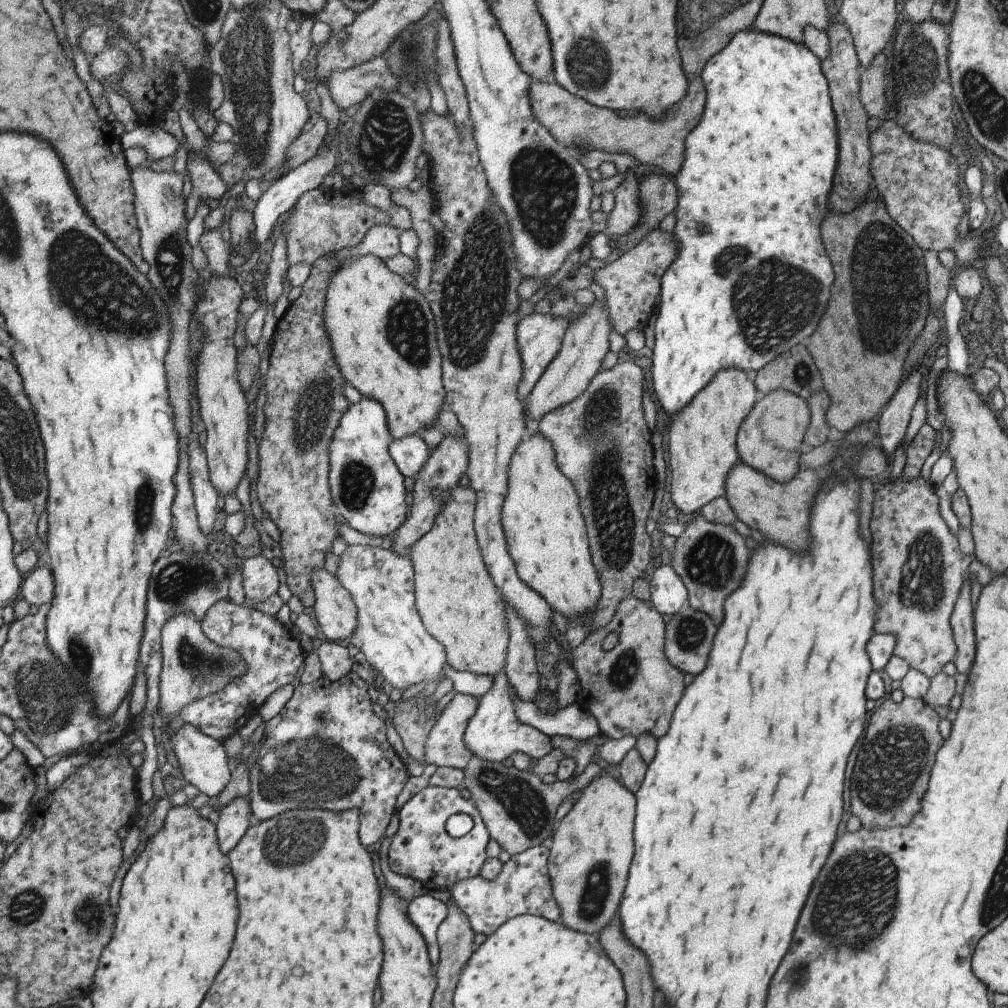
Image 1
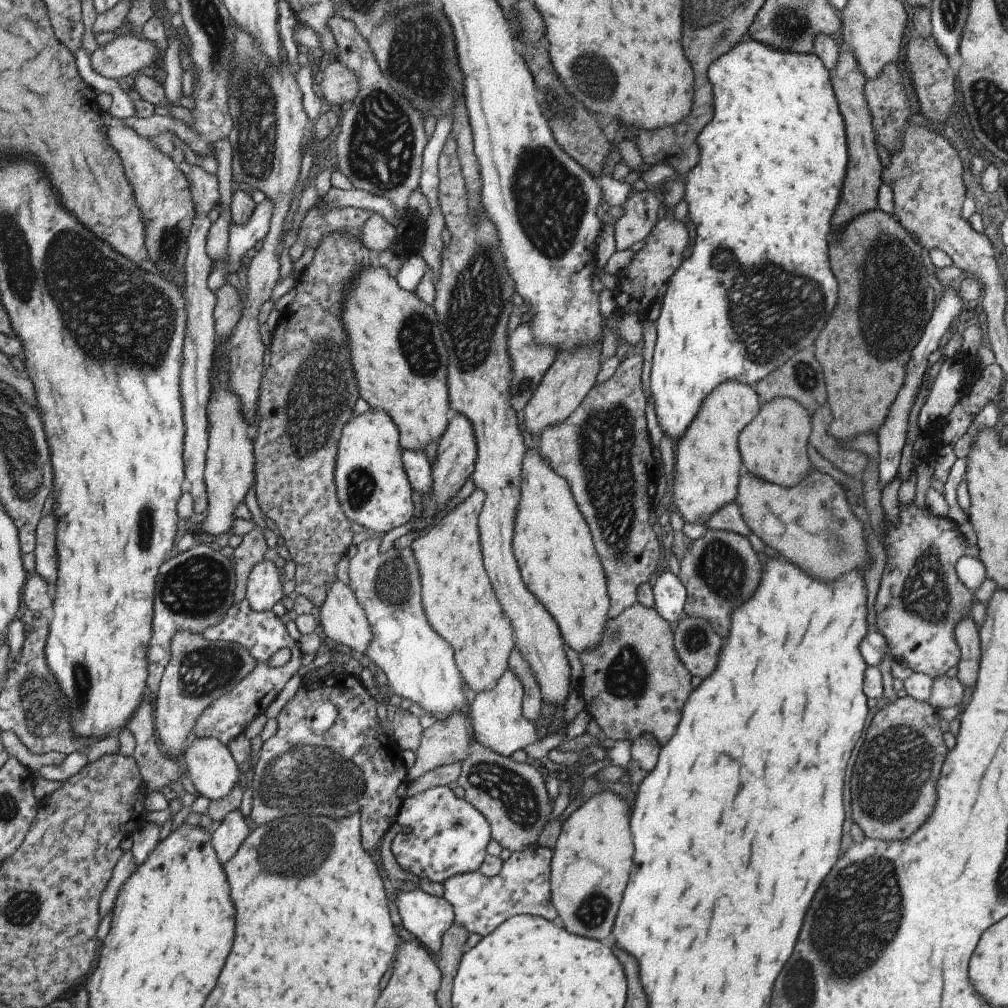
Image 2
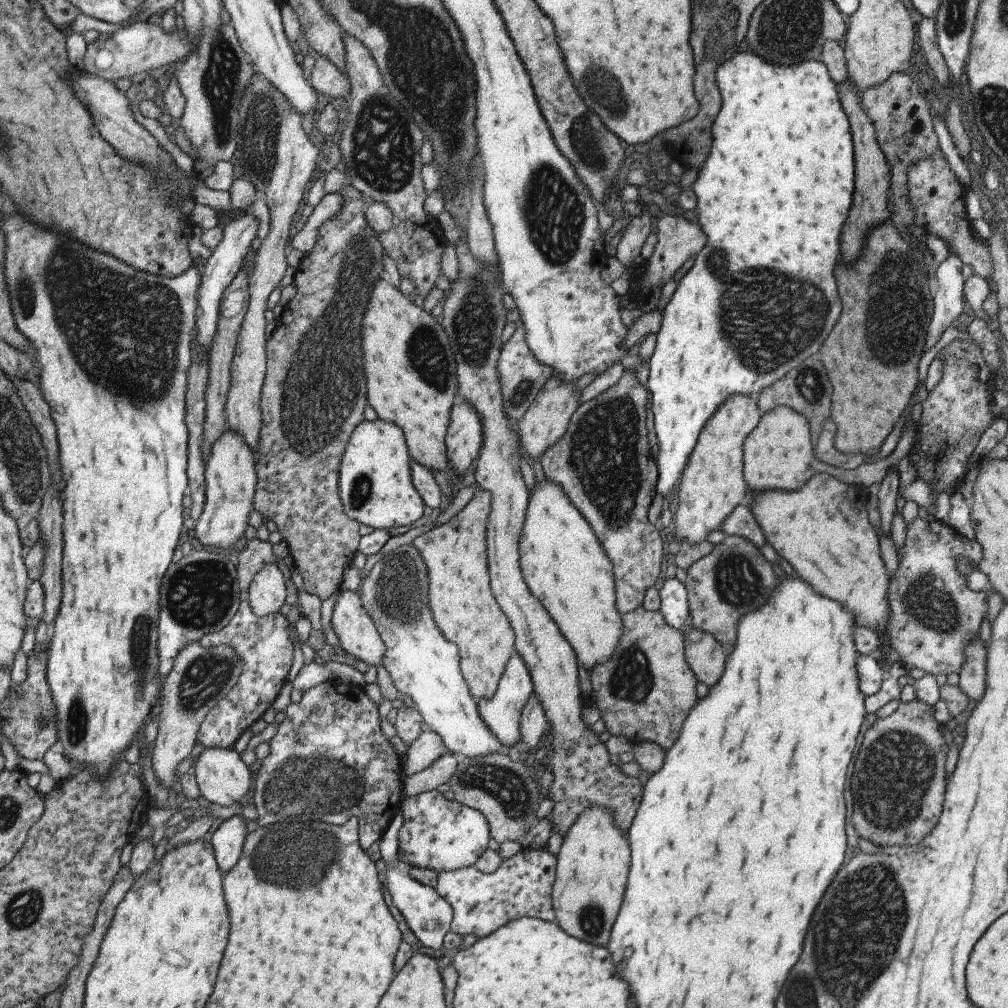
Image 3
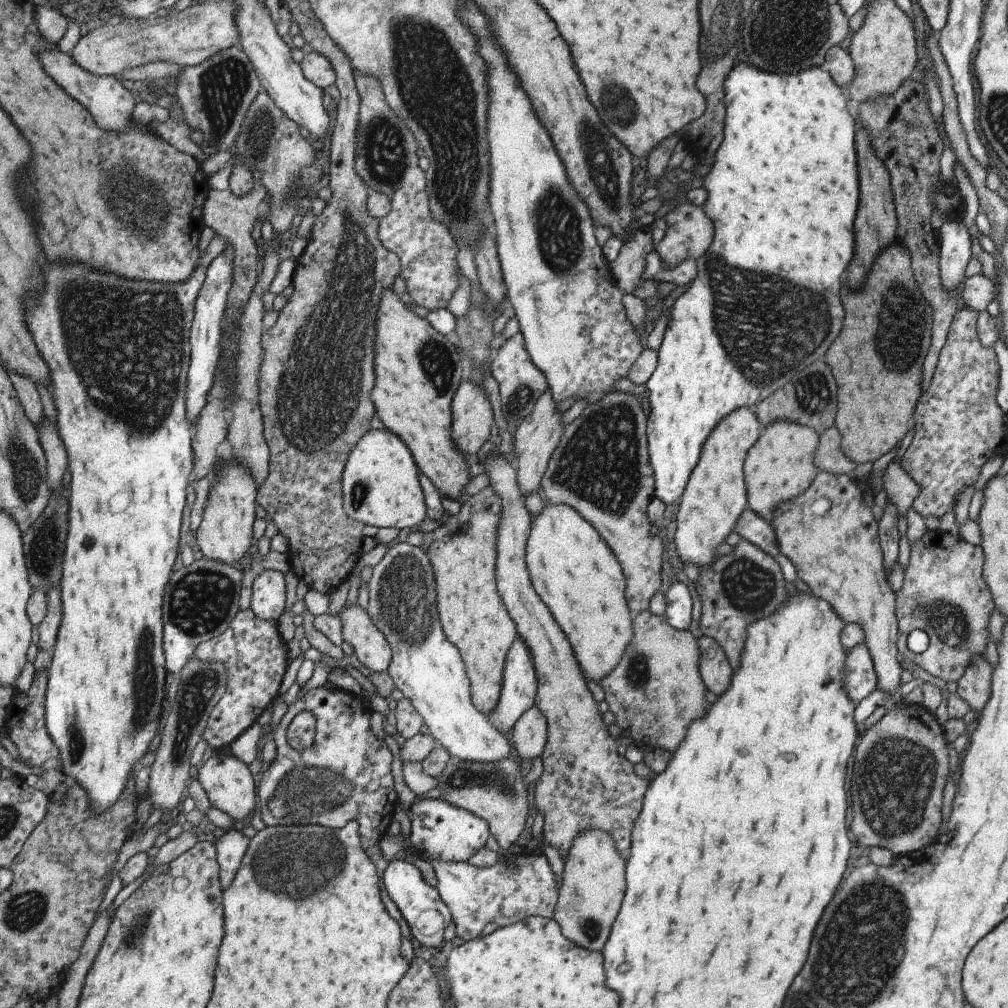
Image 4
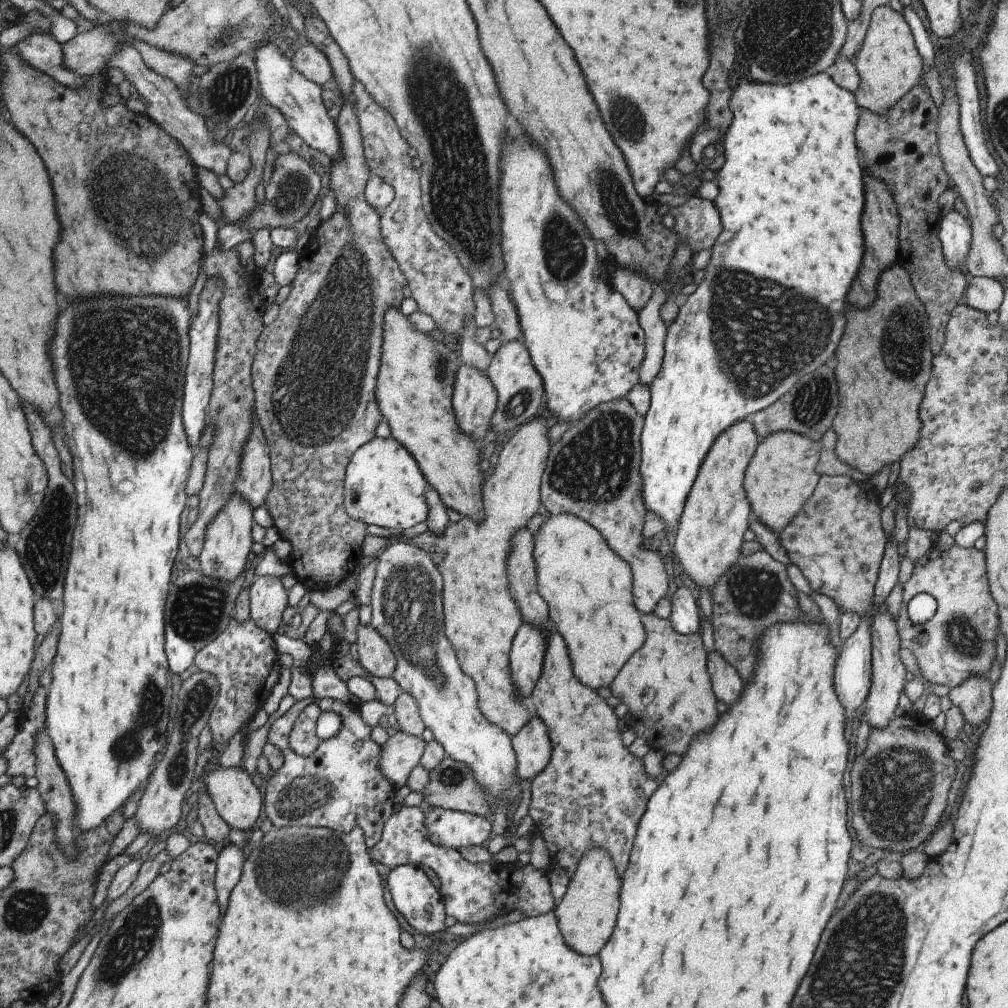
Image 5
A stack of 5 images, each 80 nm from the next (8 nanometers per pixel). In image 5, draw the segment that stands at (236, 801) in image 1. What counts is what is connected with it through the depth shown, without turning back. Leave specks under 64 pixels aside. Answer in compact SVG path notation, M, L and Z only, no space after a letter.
M231 842L221 846L217 858L217 872L214 874L214 886L217 888L218 905L223 915L231 889L241 878L243 861L242 848Z

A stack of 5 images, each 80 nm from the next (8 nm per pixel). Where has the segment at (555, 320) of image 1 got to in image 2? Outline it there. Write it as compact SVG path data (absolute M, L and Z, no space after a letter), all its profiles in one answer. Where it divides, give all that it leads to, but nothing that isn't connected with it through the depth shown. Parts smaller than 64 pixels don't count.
M529 321L521 322L506 340L512 366L510 403L515 412L525 406L556 355L555 347L540 345L535 340L529 326Z

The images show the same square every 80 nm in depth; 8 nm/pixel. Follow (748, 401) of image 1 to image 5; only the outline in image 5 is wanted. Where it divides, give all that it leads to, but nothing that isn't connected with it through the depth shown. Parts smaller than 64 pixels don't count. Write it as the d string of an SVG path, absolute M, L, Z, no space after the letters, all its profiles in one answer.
M750 420L733 422L715 437L705 453L678 518L671 547L680 568L698 586L708 588L738 559L741 536L748 529L750 506L743 488L744 472L759 438Z

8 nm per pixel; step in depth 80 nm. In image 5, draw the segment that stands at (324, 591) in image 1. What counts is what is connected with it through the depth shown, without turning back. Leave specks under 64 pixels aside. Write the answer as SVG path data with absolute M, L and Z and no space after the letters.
M357 623L354 643L358 663L365 670L377 678L390 678L396 665L396 658L385 639L371 625Z

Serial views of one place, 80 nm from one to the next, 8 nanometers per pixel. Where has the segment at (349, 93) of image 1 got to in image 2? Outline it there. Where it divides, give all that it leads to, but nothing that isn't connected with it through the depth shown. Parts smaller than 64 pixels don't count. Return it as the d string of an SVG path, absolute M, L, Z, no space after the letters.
M319 58L323 76L319 82L319 92L333 104L348 105L358 91L358 78L333 58Z

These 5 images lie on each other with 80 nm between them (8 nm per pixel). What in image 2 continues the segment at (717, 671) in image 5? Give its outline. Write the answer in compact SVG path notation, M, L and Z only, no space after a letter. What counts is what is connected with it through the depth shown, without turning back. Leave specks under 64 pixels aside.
M683 614L678 618L672 635L675 654L687 672L697 678L705 678L713 670L721 646L719 636L713 632L709 622Z

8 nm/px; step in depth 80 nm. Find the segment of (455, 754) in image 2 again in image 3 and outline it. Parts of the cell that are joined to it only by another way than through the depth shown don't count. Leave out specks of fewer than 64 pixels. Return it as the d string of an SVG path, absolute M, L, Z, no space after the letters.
M431 730L421 731L419 736L407 747L406 761L402 764L405 777L421 772L436 759L449 753L439 735Z

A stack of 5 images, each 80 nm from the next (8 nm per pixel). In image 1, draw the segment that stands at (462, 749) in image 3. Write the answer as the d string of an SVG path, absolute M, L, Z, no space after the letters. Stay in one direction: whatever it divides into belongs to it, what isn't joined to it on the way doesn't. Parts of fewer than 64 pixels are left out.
M347 545L346 551L339 555L335 578L343 585L349 593L356 608L356 627L348 638L348 643L356 646L368 662L381 676L391 684L392 688L405 689L412 684L439 678L434 682L437 687L441 676L441 666L446 663L444 648L422 625L418 610L416 609L413 588L413 570L408 556L393 554L389 549L373 547L369 545Z

